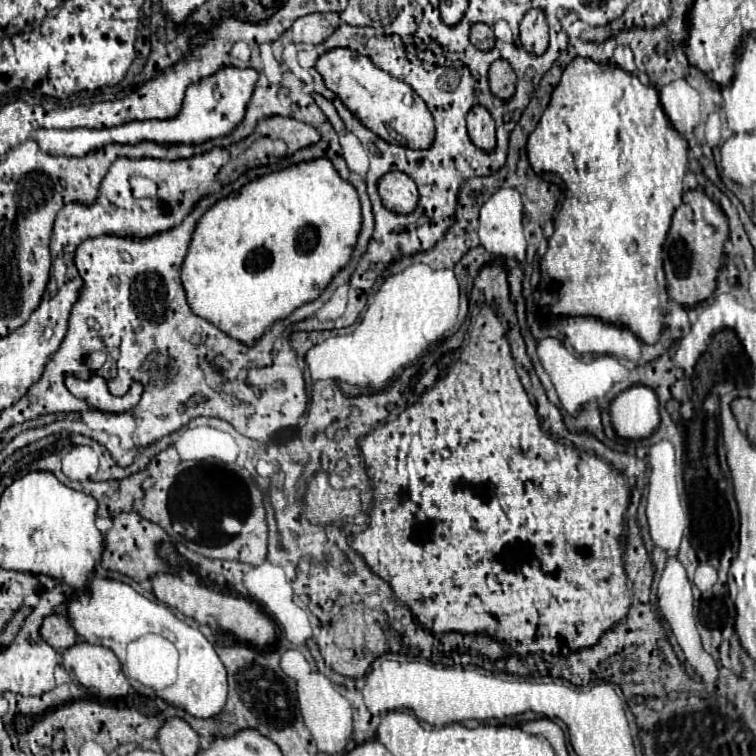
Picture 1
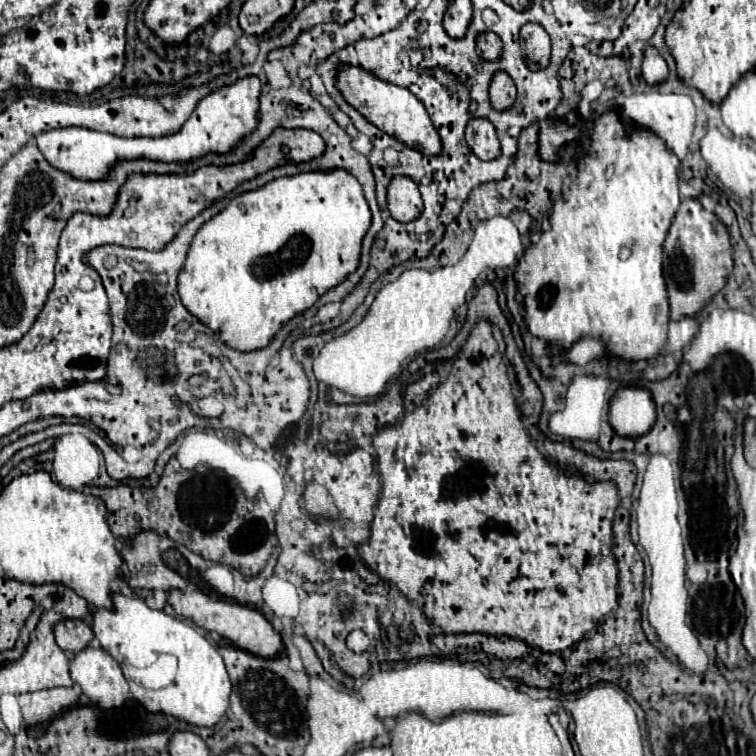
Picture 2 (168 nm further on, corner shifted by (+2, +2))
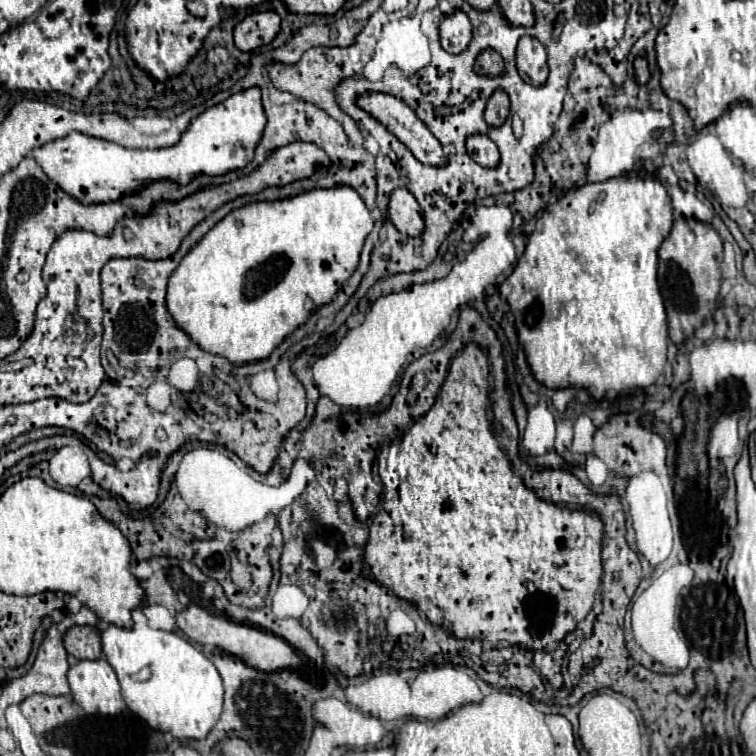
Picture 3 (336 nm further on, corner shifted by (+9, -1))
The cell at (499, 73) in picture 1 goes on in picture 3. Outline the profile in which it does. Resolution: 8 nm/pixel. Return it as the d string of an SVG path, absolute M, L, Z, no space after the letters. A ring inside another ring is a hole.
M496 91L490 99L488 99L488 105L486 105L486 113L484 113L484 119L490 127L500 127L506 117L508 117L508 111L510 109L510 101L508 101L508 95L504 91Z

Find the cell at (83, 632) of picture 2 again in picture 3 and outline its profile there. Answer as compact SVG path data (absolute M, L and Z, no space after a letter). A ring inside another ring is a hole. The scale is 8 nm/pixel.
M72 627L64 637L66 651L76 659L100 659L102 643L96 627Z

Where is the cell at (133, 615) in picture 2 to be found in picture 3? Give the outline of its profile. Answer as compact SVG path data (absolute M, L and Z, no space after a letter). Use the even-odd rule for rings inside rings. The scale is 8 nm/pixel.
M140 609L132 611L132 619L134 627L130 631L116 625L110 625L106 631L102 631L102 651L120 681L122 697L128 709L140 719L144 719L152 729L170 733L176 739L204 739L222 713L224 689L222 689L222 677L218 675L214 663L182 635L152 629ZM145 667L150 669L150 677L146 681L139 681L139 673Z

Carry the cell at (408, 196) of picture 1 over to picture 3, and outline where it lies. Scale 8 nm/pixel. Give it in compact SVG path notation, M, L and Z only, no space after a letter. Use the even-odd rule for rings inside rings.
M400 187L392 193L390 197L390 207L388 207L388 217L394 223L394 227L408 237L418 237L424 231L424 217L418 201L414 195Z

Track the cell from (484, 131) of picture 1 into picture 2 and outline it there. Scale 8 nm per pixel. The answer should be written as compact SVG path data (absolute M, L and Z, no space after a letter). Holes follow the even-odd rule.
M471 118L465 128L465 140L481 160L493 160L501 154L495 128L487 118Z

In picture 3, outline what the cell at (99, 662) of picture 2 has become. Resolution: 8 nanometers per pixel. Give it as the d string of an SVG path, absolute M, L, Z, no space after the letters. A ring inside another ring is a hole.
M104 657L72 665L68 671L68 683L74 701L88 715L114 717L126 707L116 673Z

